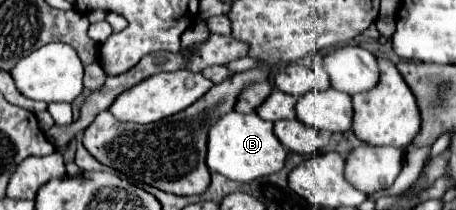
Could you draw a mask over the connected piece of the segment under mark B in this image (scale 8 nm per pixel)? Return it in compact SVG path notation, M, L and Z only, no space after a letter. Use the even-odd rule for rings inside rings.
M228 113L218 121L208 133L208 157L206 165L210 171L216 171L232 181L250 183L258 177L266 177L284 169L290 151L278 141L274 135L274 123L264 121L258 115L242 115L242 113Z

